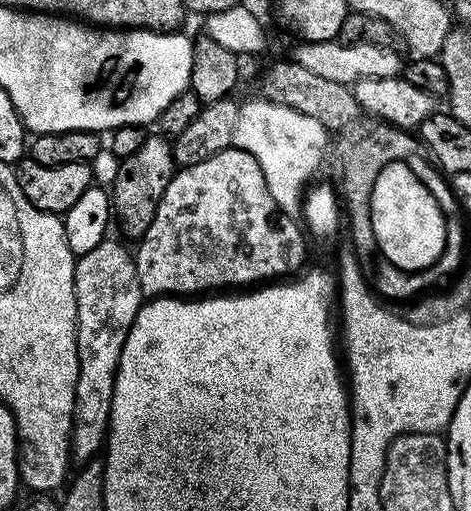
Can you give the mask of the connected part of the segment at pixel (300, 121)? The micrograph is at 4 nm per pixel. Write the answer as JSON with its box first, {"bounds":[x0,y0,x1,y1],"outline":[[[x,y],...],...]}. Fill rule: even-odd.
{"bounds":[231,100,329,214],"outline":[[[244,100],[240,104],[237,131],[233,131],[231,144],[236,149],[249,151],[249,155],[261,163],[265,187],[269,187],[269,195],[273,195],[275,206],[283,213],[298,214],[305,190],[312,184],[311,176],[318,171],[323,161],[329,131],[309,115],[301,115],[272,101],[254,100]]]}

